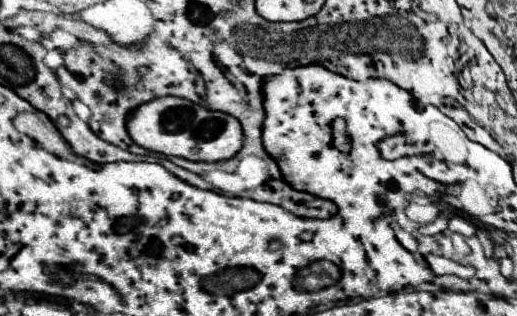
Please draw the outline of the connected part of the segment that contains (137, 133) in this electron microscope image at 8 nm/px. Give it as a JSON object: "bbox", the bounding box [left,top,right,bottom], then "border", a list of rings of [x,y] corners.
{"bbox":[128,96,244,162],"border":[[[174,96],[156,98],[136,108],[128,116],[128,134],[138,146],[146,150],[160,152],[166,156],[180,156],[196,162],[228,160],[240,152],[244,142],[244,132],[234,116],[226,112],[208,110],[200,104]]]}

